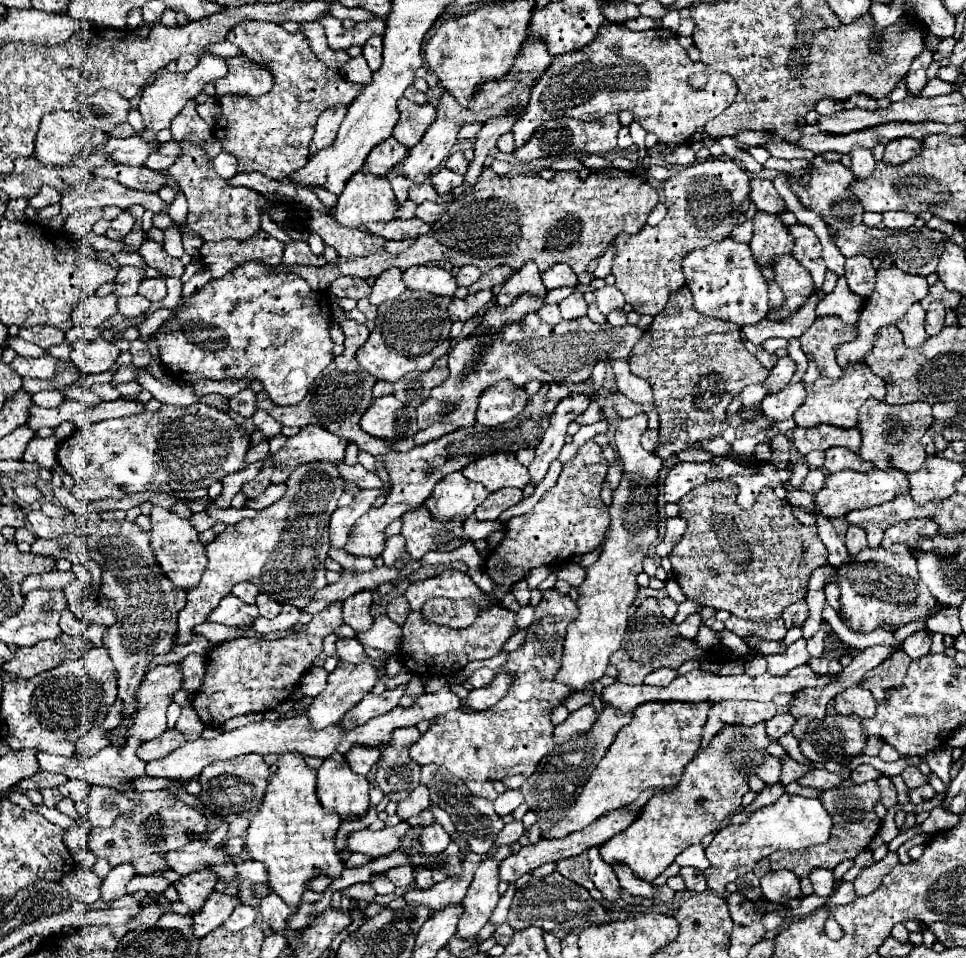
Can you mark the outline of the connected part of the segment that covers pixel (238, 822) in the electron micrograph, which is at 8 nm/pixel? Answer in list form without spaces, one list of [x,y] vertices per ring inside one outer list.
[[[238,816],[231,824],[230,824],[230,834],[220,842],[220,844],[226,844],[226,840],[230,838],[230,836],[242,836],[244,832],[246,832],[248,826],[250,824],[250,819],[244,816]]]

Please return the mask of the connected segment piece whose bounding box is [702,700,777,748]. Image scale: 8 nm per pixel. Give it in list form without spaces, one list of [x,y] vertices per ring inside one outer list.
[[[736,700],[714,702],[712,710],[708,712],[708,722],[704,724],[702,748],[726,724],[752,726],[760,720],[770,720],[776,714],[777,707],[774,706],[774,702],[736,702]]]

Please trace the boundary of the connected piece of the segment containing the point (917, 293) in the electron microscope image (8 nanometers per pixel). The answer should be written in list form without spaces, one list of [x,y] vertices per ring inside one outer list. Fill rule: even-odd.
[[[886,266],[886,268],[878,268],[876,270],[876,286],[872,296],[868,296],[864,300],[864,308],[860,312],[860,318],[856,322],[858,328],[858,336],[852,342],[840,344],[836,348],[836,362],[840,364],[840,368],[846,368],[852,362],[864,362],[866,356],[872,352],[876,336],[880,332],[880,328],[890,326],[890,324],[898,324],[898,320],[902,320],[902,316],[908,312],[908,308],[916,302],[920,302],[920,298],[924,298],[928,292],[928,282],[926,278],[920,276],[912,276],[906,274],[902,270],[898,270],[896,266]]]

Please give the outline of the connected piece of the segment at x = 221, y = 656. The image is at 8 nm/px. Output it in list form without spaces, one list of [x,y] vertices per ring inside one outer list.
[[[340,602],[330,604],[322,612],[314,614],[314,620],[300,628],[300,632],[280,638],[236,638],[214,646],[208,654],[206,676],[198,692],[192,694],[192,708],[204,722],[204,726],[220,728],[226,720],[250,712],[268,712],[278,704],[292,698],[300,678],[314,666],[322,654],[322,640],[332,634],[342,620]]]

